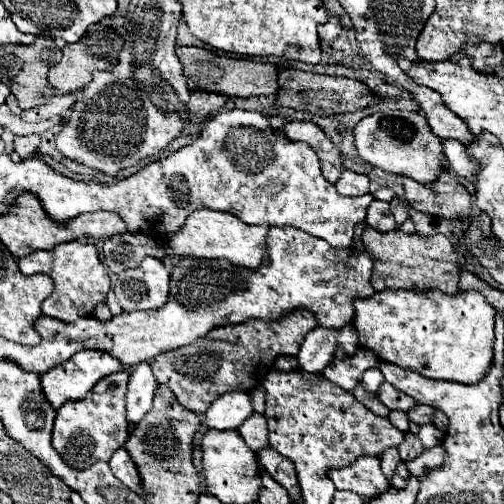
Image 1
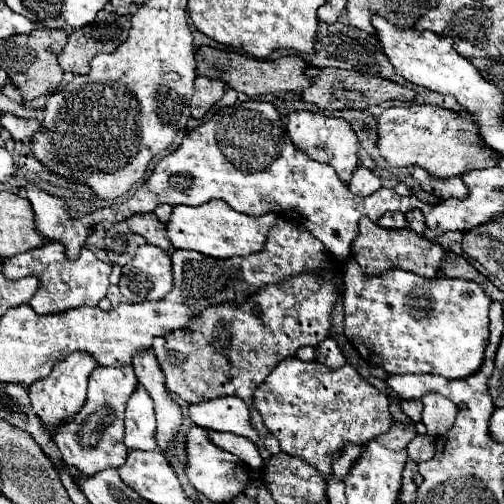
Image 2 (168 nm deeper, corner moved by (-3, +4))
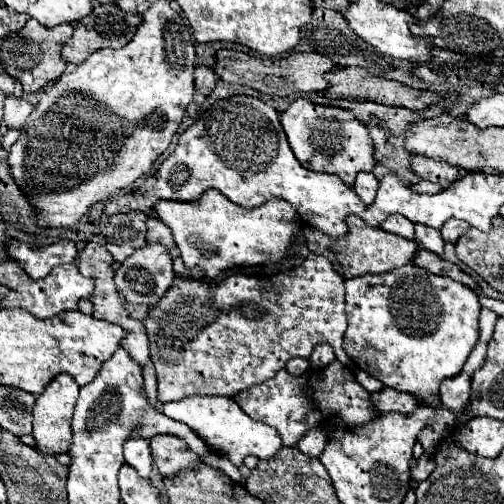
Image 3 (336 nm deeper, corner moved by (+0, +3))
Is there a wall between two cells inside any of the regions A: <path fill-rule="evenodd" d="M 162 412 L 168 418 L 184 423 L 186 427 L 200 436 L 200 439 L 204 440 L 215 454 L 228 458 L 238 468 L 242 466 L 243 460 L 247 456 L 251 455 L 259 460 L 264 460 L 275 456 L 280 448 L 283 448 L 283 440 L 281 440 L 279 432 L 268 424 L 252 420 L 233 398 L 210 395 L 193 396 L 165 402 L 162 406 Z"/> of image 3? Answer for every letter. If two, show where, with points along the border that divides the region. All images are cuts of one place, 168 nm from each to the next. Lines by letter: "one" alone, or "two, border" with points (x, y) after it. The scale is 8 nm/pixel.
A: one

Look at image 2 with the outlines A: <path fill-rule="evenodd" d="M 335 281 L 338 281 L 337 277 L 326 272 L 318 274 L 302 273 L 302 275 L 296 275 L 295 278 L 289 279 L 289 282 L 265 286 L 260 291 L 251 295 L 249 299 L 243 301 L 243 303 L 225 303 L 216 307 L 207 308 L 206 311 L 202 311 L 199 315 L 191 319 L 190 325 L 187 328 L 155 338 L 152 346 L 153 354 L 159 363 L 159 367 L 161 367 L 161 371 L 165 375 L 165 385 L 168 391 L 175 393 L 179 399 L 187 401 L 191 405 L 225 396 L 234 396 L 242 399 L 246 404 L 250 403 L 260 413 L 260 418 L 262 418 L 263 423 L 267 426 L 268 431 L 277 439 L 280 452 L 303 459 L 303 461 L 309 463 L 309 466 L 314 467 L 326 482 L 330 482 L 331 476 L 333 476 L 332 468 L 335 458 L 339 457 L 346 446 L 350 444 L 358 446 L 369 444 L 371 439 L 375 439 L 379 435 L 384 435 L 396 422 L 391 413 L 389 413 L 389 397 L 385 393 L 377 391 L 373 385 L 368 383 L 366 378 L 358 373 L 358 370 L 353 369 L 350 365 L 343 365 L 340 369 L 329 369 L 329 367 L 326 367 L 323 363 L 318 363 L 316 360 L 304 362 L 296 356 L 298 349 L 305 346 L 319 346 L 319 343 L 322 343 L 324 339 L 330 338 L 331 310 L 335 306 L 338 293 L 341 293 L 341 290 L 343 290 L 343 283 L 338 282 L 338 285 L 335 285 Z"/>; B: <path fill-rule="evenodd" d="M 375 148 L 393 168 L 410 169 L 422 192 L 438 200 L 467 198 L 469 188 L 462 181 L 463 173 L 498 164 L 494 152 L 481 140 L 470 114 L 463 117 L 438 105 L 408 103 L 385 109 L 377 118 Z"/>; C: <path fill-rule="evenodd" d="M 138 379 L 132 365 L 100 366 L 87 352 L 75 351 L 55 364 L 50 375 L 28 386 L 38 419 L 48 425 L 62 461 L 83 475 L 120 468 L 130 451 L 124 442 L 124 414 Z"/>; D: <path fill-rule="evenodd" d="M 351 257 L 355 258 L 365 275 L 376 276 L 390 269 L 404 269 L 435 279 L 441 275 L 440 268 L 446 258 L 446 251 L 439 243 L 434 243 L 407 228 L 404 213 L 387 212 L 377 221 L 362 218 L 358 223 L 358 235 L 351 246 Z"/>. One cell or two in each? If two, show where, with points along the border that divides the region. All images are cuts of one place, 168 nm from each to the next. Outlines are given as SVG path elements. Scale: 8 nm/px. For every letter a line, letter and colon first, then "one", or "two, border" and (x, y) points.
A: two, border (295, 356), (283, 358), (274, 367), (254, 389), (250, 402)
B: two, border (410, 169), (416, 165), (434, 176), (461, 176)
C: two, border (100, 366), (97, 366), (88, 376), (85, 399), (80, 408), (51, 431)
D: two, border (375, 222), (386, 228), (406, 228)

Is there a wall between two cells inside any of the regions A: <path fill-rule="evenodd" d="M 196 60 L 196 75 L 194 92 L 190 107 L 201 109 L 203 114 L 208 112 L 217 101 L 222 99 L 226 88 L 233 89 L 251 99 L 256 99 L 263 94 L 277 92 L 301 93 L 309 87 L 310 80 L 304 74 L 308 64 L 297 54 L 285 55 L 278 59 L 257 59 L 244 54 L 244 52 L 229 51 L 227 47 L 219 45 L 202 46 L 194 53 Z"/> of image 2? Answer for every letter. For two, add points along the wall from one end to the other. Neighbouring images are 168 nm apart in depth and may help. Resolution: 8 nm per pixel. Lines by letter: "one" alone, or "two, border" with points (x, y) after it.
A: two, border (198, 76), (216, 78), (226, 87)

